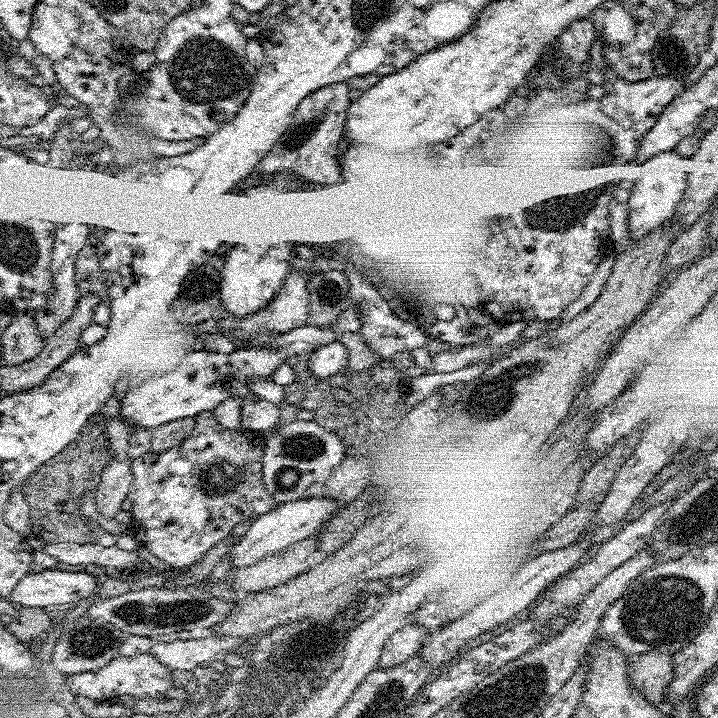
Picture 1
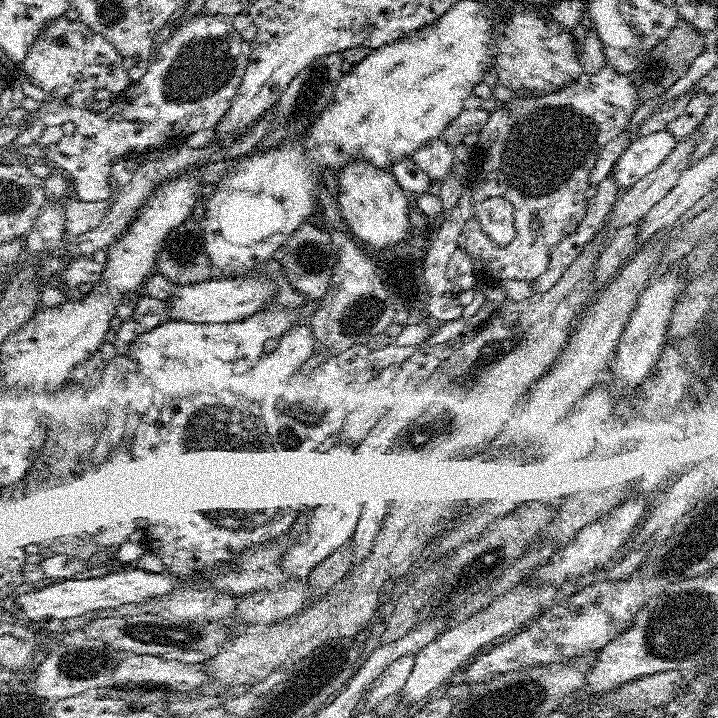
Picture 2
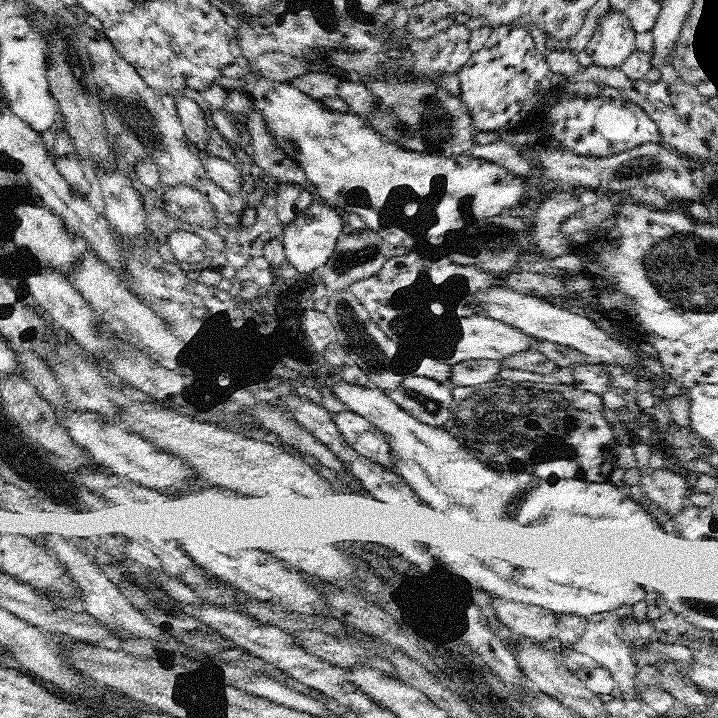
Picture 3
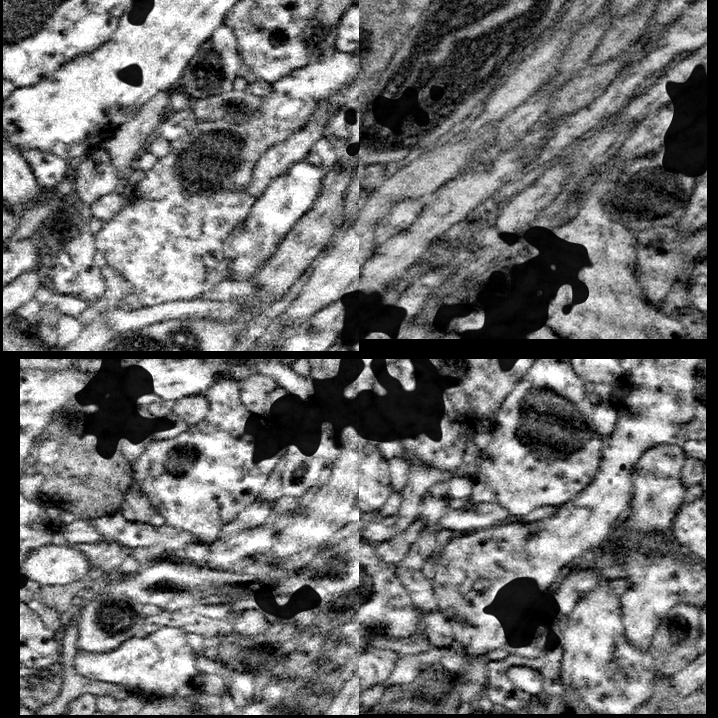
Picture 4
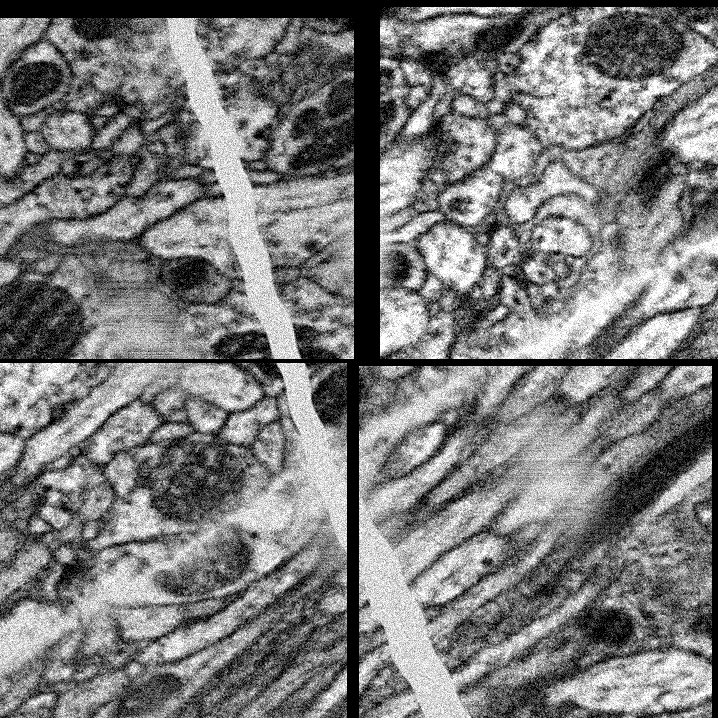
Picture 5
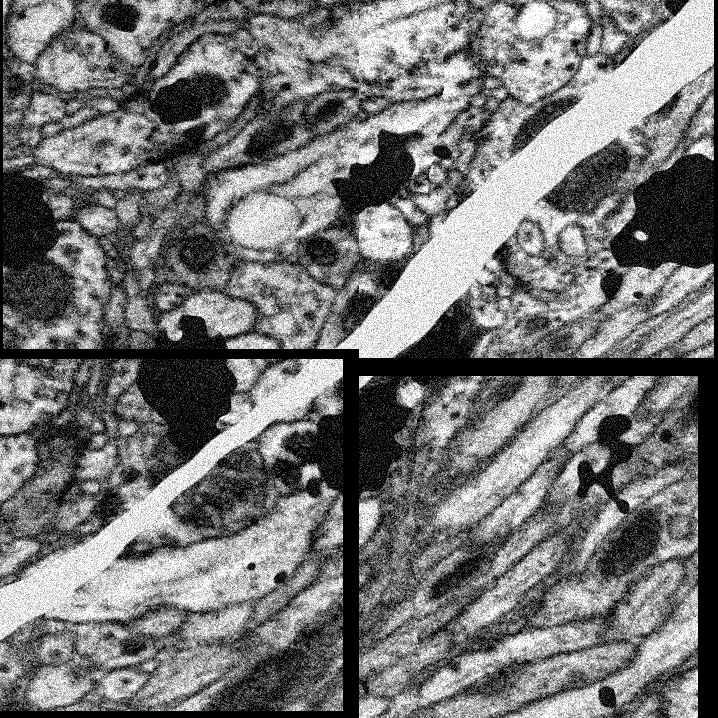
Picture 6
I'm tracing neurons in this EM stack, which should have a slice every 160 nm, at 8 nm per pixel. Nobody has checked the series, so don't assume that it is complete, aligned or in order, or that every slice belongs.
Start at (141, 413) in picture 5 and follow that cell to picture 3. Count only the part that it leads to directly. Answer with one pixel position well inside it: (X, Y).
(587, 377)

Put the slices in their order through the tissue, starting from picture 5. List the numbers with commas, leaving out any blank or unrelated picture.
5, 3, 6, 2, 1, 4

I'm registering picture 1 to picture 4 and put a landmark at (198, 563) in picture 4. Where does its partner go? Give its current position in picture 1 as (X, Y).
(178, 582)

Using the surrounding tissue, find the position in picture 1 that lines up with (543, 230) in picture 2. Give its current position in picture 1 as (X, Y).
(568, 262)

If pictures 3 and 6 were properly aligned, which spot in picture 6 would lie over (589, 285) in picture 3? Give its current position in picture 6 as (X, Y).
(135, 299)

